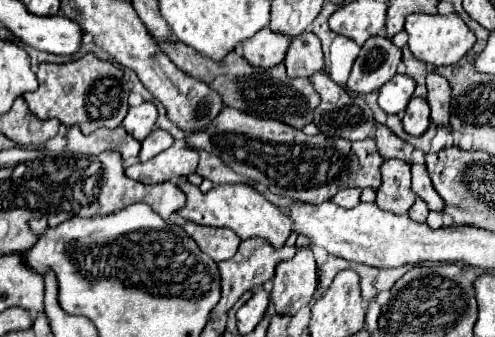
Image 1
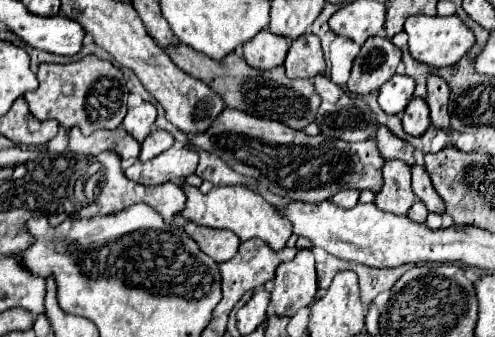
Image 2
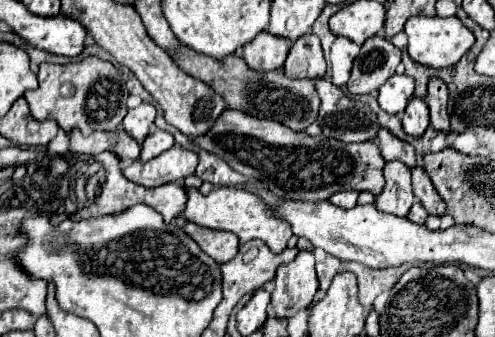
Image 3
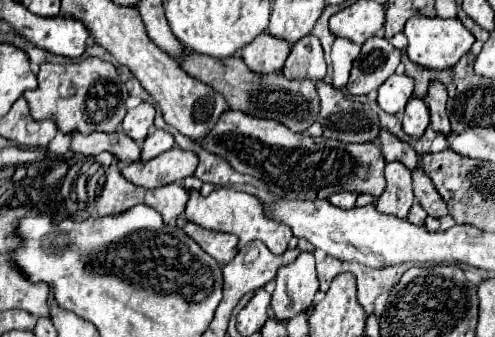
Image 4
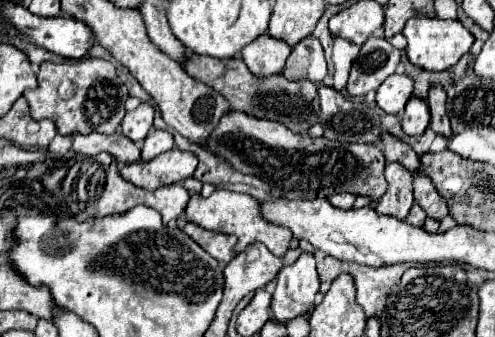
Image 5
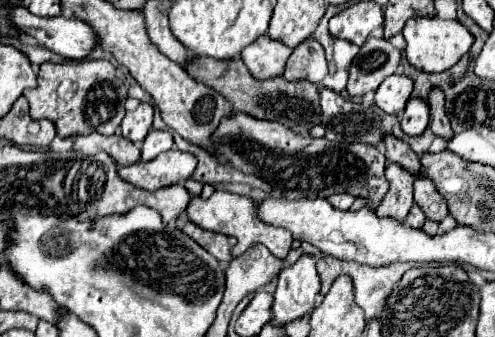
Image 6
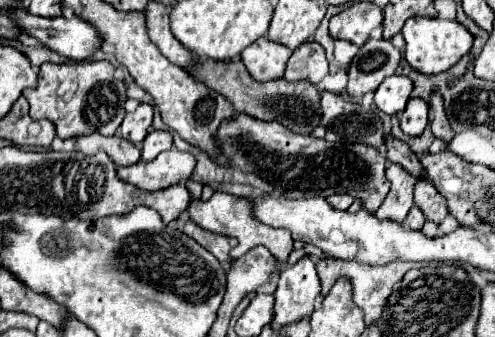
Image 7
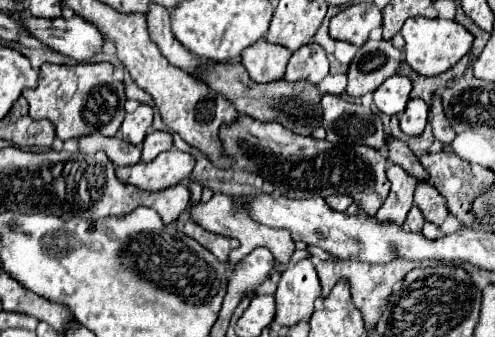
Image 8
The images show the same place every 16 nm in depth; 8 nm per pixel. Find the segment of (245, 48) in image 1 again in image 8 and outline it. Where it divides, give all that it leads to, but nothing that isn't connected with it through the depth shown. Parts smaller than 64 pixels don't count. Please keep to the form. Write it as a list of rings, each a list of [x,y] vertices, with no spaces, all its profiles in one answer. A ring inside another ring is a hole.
[[[260,38],[256,44],[248,46],[242,52],[242,64],[252,80],[256,80],[258,84],[266,84],[284,78],[290,56],[292,54],[288,52],[288,48],[280,48],[278,44],[266,44],[266,40]]]

